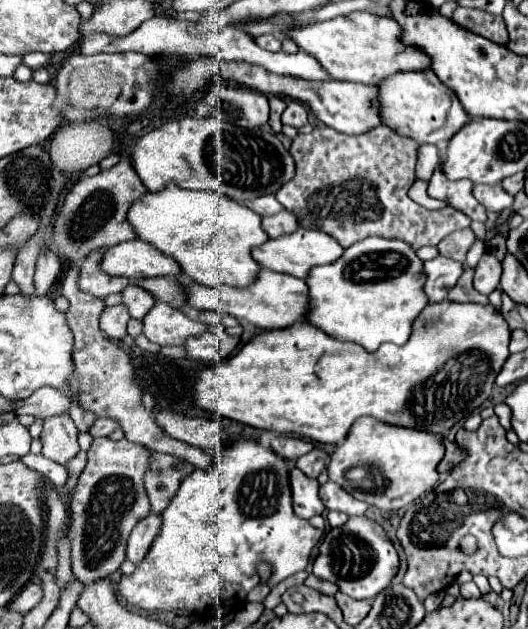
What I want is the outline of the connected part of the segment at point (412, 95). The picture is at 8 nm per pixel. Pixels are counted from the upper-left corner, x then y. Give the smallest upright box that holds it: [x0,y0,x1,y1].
[376,71,468,143]

